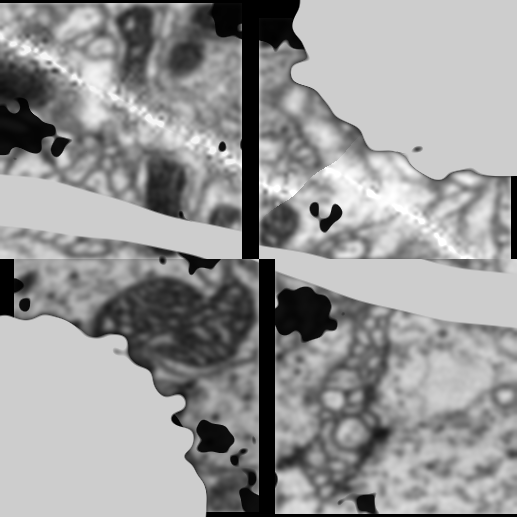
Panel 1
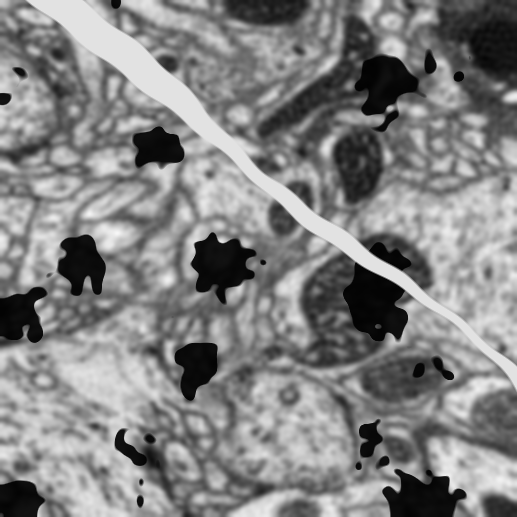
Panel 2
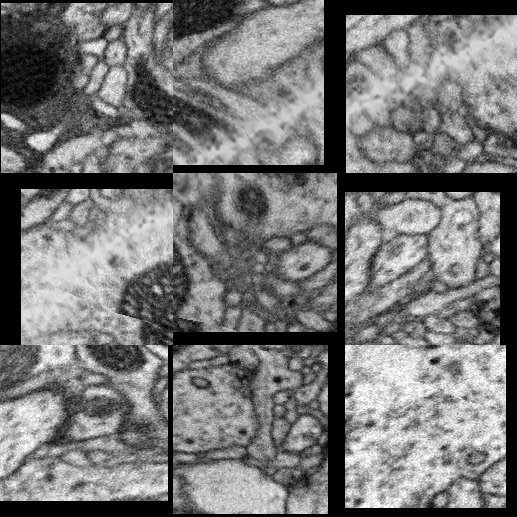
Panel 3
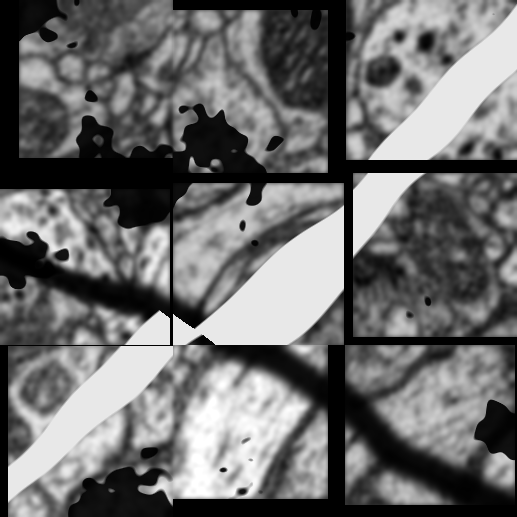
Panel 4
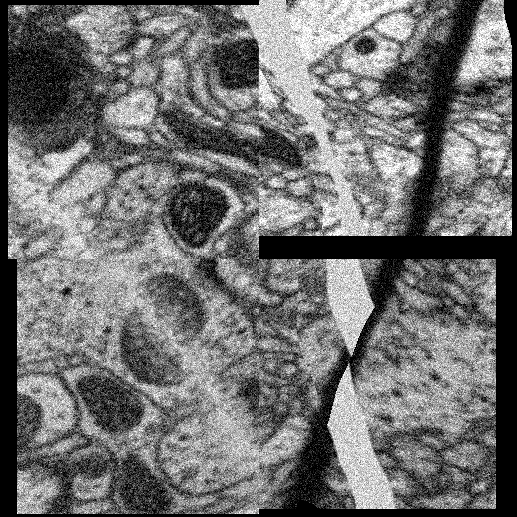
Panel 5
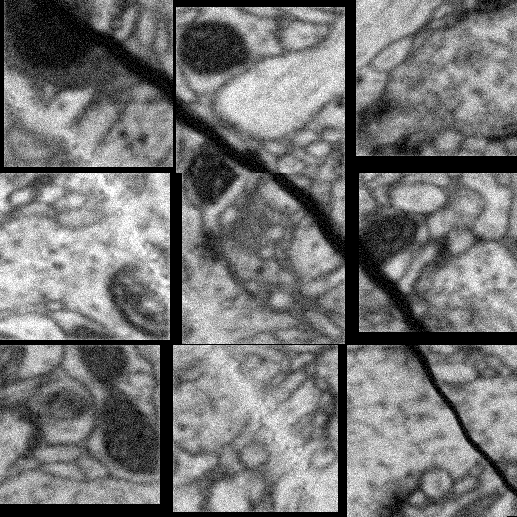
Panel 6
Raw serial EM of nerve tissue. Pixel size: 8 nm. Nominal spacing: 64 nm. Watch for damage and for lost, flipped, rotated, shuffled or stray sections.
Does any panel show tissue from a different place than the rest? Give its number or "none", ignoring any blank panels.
4

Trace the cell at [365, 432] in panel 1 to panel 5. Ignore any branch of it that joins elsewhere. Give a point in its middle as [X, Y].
[297, 432]

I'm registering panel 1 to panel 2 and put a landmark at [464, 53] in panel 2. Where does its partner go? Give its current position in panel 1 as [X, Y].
[59, 84]

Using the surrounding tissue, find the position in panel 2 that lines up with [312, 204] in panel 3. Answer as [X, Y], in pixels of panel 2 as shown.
[242, 197]

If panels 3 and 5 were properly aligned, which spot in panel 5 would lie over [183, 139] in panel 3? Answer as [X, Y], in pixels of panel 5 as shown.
[240, 170]

